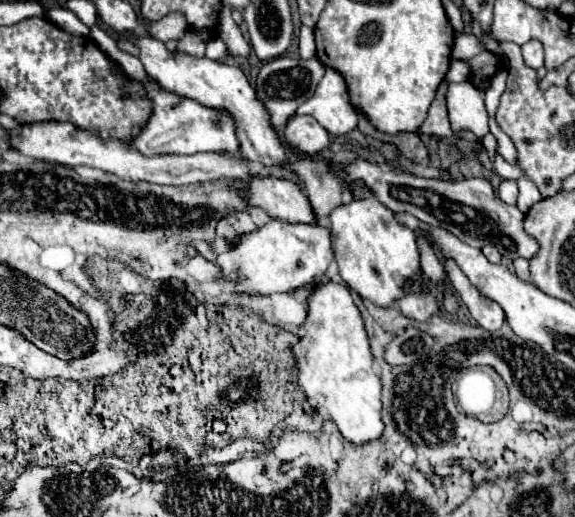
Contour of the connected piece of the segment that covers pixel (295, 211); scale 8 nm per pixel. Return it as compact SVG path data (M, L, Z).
M275 177L253 179L245 189L245 195L251 205L261 207L273 219L285 219L289 223L315 221L311 205L307 203L307 195L303 195L299 185L291 181Z

